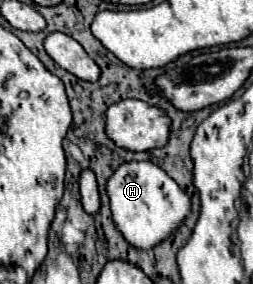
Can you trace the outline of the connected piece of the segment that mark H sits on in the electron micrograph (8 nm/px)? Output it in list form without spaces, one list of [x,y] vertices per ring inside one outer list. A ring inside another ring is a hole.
[[[150,161],[120,165],[108,179],[106,189],[116,227],[130,245],[140,249],[150,249],[174,235],[190,213],[190,197],[178,187],[178,183],[174,183],[174,179],[170,179],[170,175],[166,175],[166,171],[162,171],[162,167],[152,165]]]

